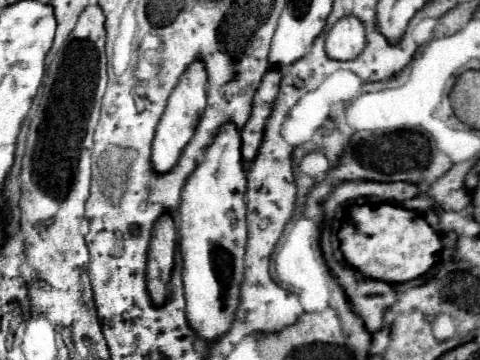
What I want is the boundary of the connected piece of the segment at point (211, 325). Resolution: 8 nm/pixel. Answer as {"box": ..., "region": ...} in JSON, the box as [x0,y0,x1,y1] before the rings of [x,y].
{"box":[178,122,246,342],"region":[[[234,122],[218,128],[212,144],[206,146],[202,162],[188,176],[178,208],[178,246],[184,258],[184,294],[186,316],[198,338],[214,342],[220,334],[228,332],[238,308],[238,290],[244,274],[244,248],[246,248],[246,162],[242,158],[242,136]]]}

